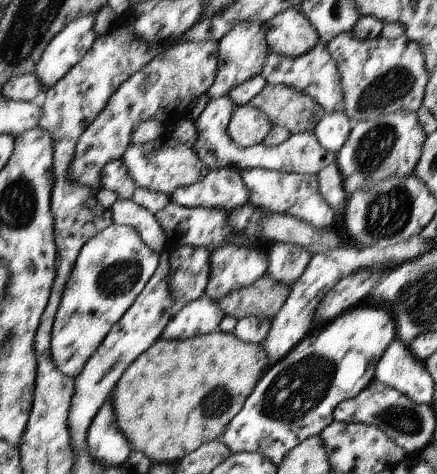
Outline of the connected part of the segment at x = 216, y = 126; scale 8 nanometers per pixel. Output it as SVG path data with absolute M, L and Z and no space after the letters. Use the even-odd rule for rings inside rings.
M229 96L216 100L210 99L200 116L194 121L198 136L192 148L209 170L226 167L238 167L240 171L245 168L265 168L280 170L283 173L317 175L321 168L334 163L336 154L321 147L314 131L285 134L280 144L276 146L267 146L262 142L249 147L239 147L227 133L230 115L236 107Z

